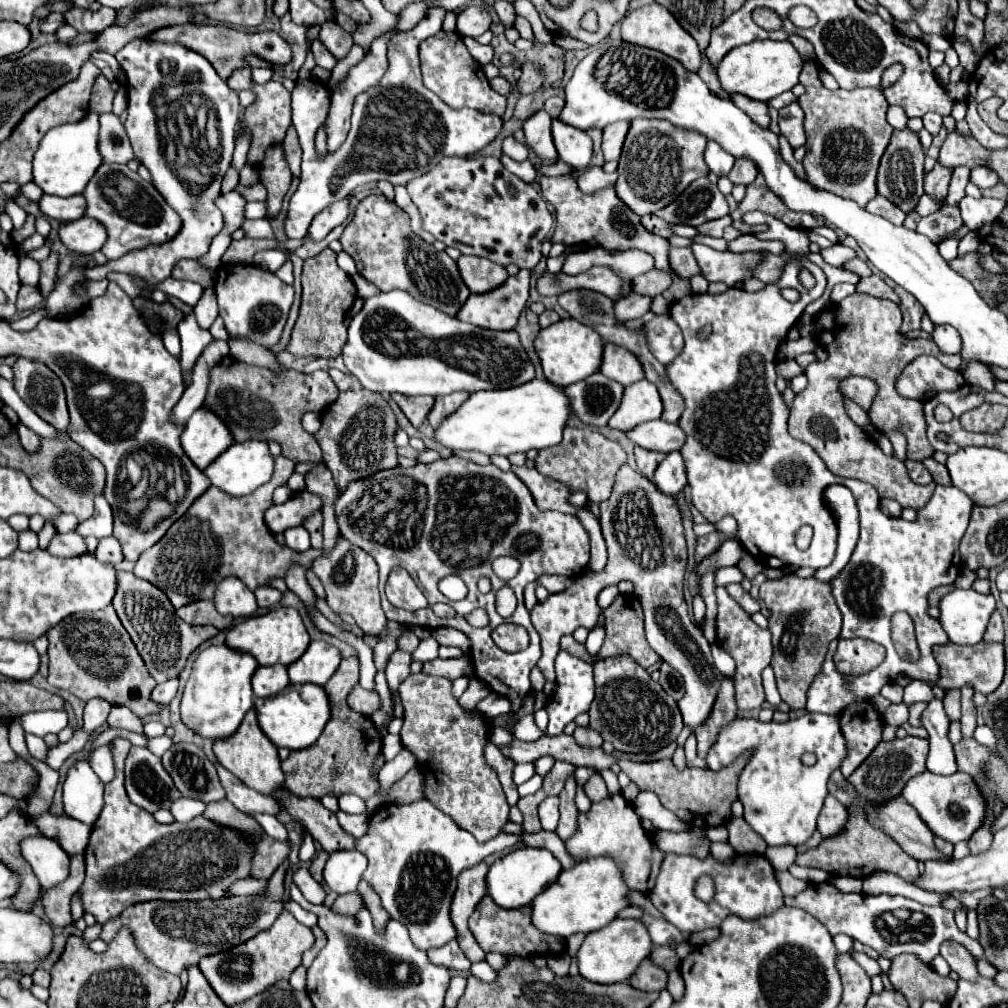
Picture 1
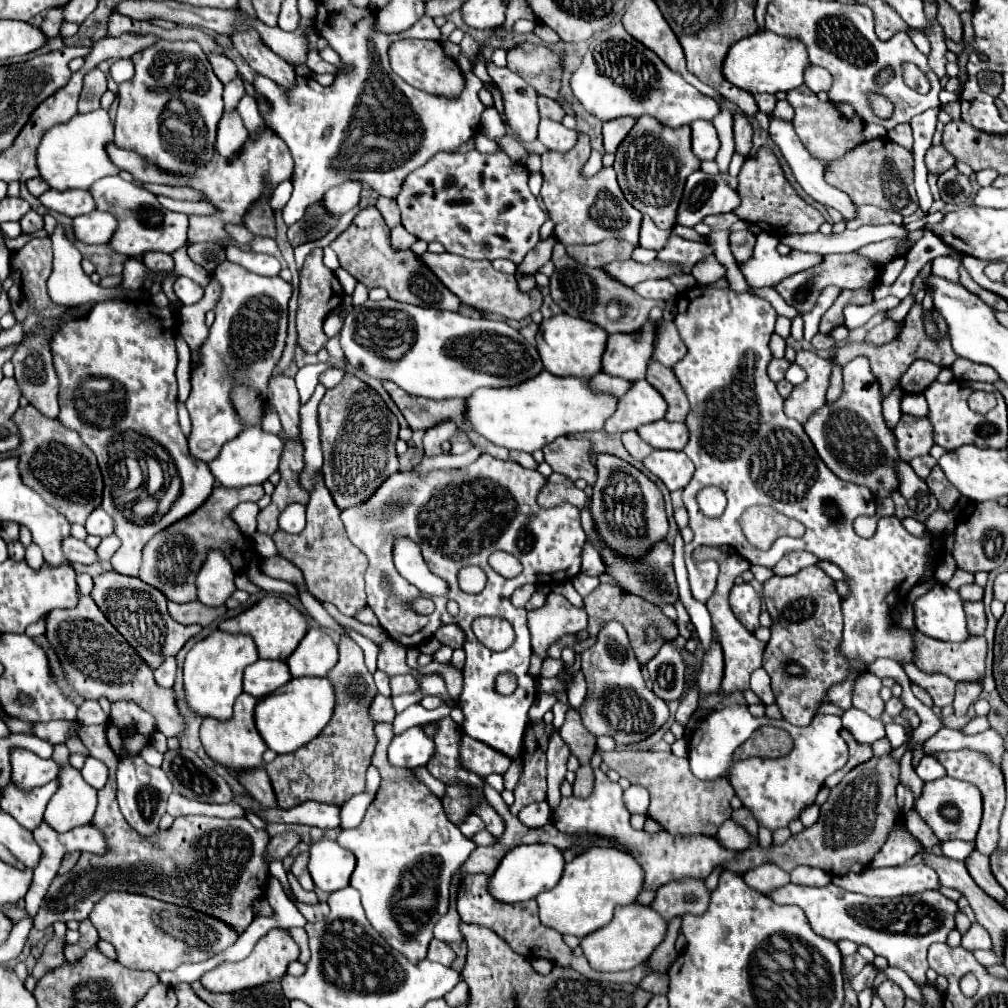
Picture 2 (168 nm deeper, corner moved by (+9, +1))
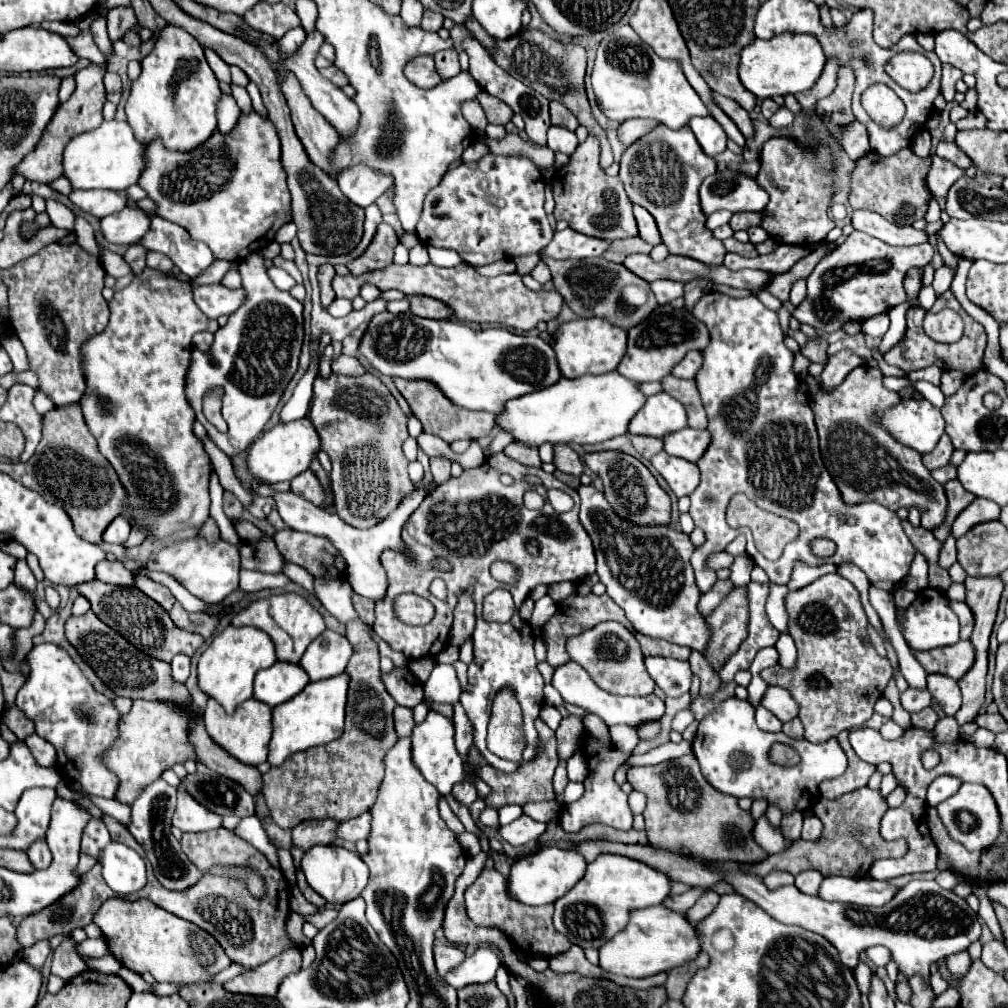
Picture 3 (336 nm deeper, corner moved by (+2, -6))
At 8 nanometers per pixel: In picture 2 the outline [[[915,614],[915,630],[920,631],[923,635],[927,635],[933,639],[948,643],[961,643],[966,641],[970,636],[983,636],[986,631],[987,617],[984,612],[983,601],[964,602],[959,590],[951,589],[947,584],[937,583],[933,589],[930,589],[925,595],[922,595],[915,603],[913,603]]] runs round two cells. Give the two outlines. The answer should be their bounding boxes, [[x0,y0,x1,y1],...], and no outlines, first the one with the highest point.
[[915,583,970,643],[964,601,987,636]]

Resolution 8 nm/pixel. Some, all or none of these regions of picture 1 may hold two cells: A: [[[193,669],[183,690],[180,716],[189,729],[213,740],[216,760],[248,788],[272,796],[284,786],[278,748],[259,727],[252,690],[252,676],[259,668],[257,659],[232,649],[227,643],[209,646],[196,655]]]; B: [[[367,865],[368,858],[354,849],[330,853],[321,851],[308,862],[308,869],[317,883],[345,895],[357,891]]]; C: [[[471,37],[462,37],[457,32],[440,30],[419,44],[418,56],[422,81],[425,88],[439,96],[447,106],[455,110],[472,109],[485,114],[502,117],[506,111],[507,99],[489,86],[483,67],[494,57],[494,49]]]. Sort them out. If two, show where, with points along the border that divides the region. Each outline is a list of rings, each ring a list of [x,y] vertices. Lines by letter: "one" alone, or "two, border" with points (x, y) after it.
A: two, border (253, 707), (244, 714), (234, 732), (227, 737), (213, 740)
B: two, border (329, 853), (322, 870), (323, 883)
C: two, border (464, 37), (463, 42), (468, 53), (482, 67)

